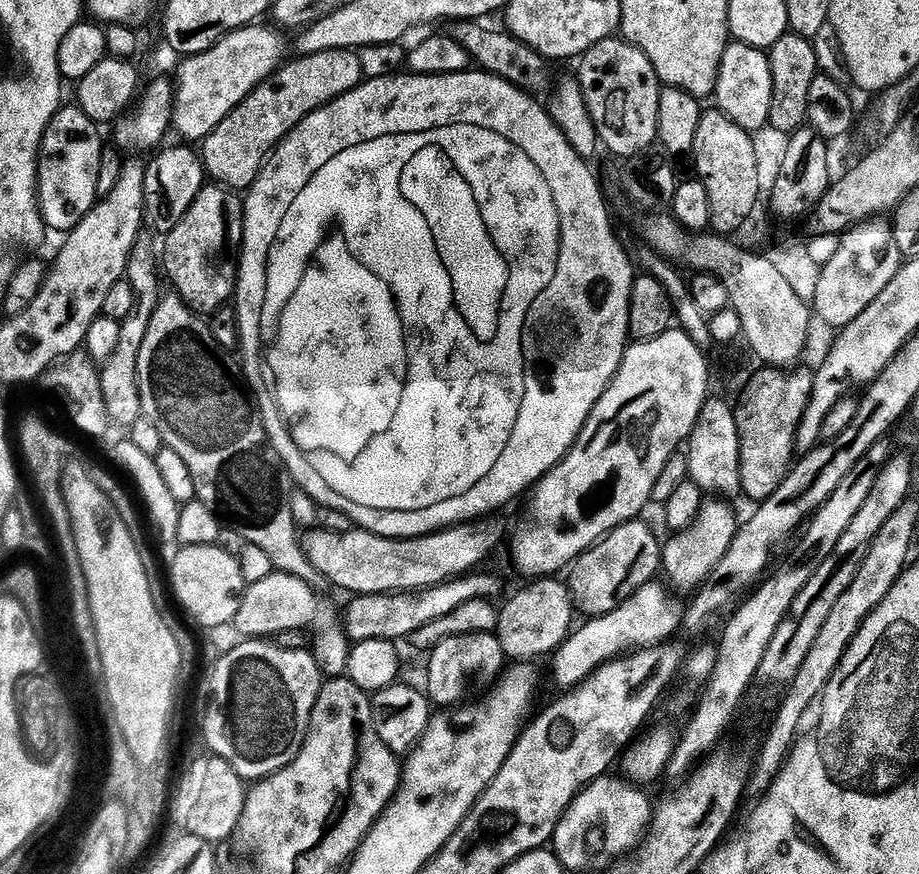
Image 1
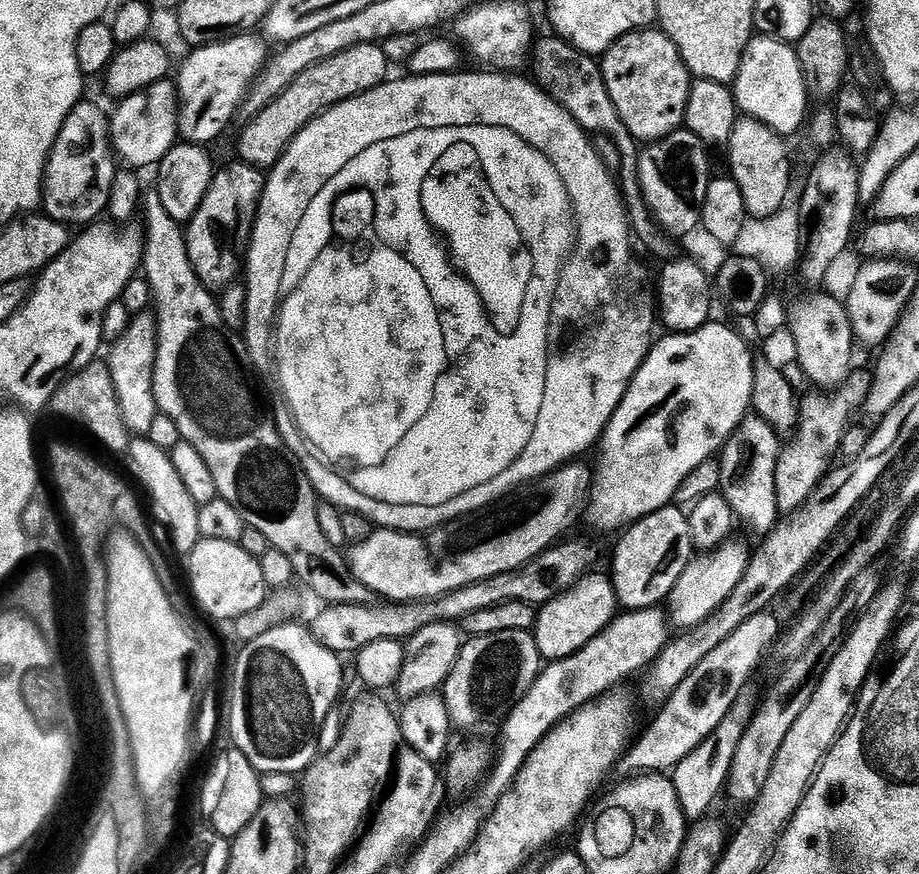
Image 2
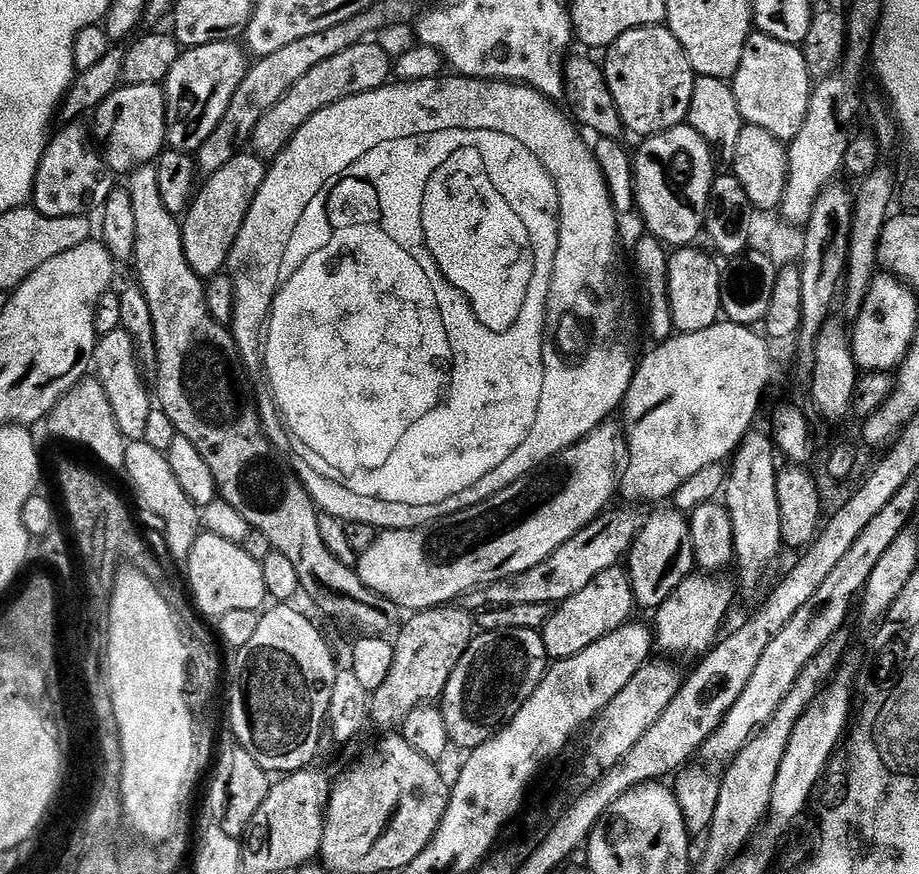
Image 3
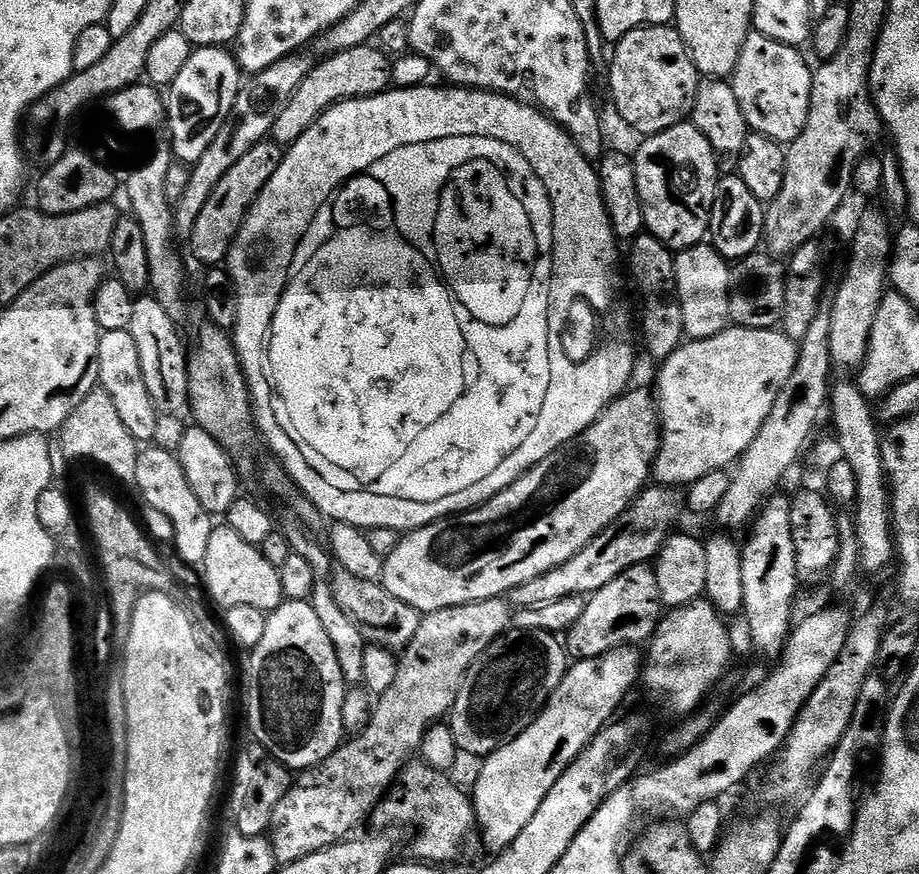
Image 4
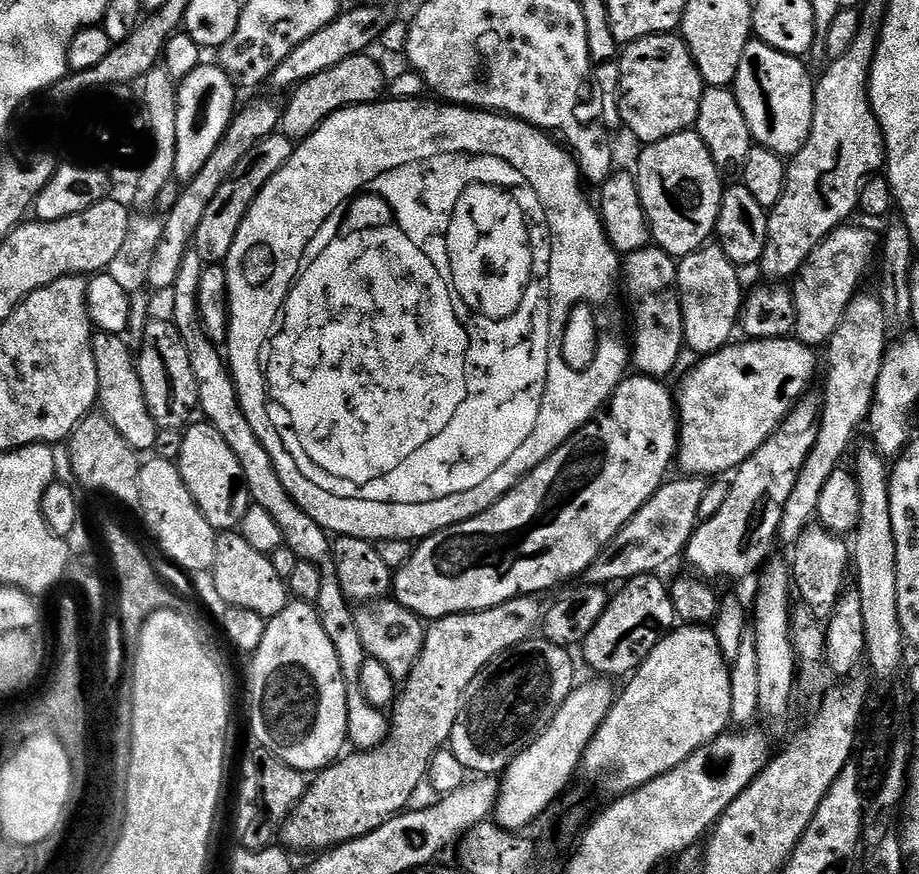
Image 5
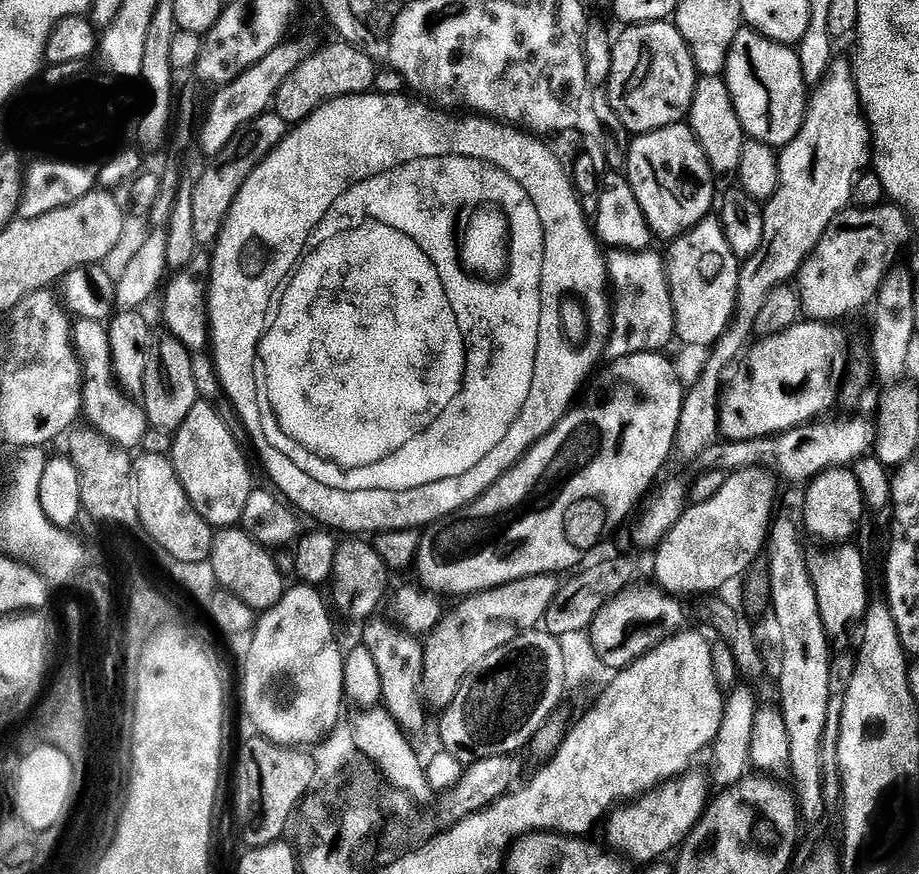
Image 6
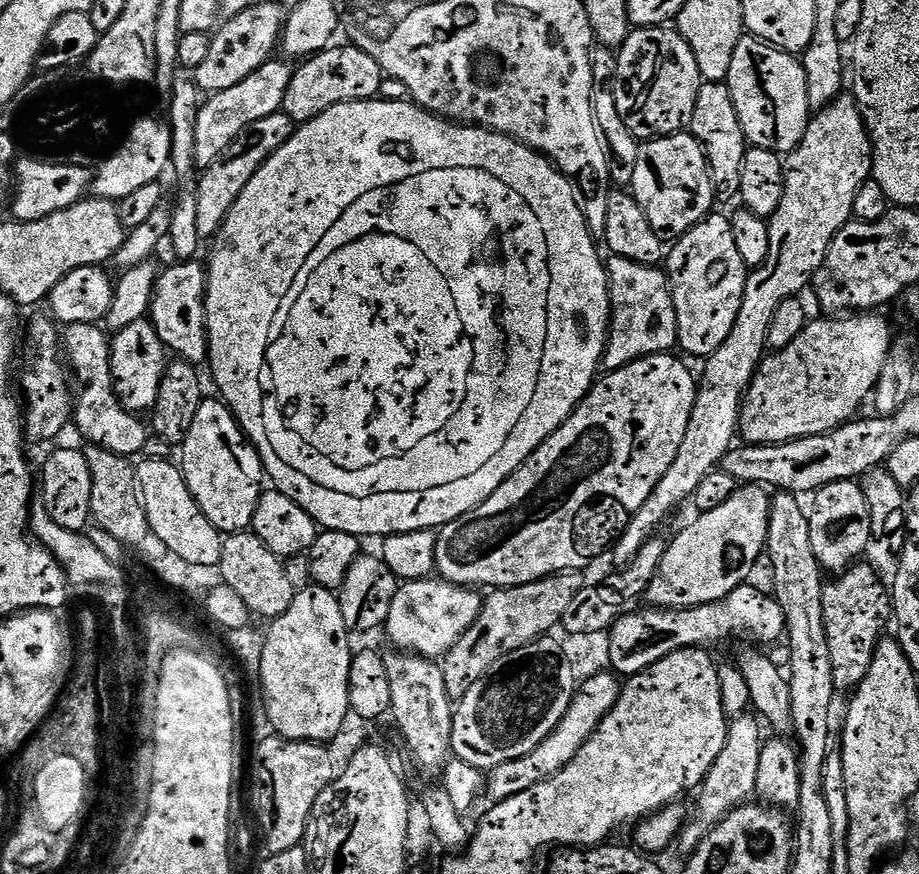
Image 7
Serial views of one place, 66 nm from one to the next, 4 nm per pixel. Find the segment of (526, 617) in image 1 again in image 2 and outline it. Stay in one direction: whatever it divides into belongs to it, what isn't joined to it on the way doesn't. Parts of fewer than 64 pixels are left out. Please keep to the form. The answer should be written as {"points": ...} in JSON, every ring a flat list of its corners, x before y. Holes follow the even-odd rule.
{"points":[[592,575,581,576,572,588,567,588,565,592,559,593,552,600,539,605,534,639,536,648,545,661,564,660,567,656,572,656,586,647,611,620,616,619,618,605,611,579,607,575]]}

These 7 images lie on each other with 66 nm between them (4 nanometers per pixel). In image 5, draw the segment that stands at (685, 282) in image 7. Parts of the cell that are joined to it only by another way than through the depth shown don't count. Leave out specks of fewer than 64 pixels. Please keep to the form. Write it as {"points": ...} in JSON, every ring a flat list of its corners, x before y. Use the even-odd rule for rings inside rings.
{"points":[[703,246,697,248,695,252,690,253,690,255,683,257,679,261,678,267,676,269,676,282,680,289,680,305,682,306,682,314,684,315,684,343,689,349,693,348,694,351,700,352,696,354,711,354,716,352,719,348,725,347,733,339,732,331,737,331,738,321,740,318,740,309,742,307,742,291,740,292,740,276,738,273,737,265,729,262,726,258,726,254,719,248,719,246]]}

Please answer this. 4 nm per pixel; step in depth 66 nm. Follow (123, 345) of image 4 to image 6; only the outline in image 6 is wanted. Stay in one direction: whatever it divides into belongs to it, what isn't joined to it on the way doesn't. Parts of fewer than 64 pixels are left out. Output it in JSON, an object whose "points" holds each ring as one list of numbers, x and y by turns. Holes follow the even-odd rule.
{"points":[[76,320,72,326,72,344,84,371,83,419,93,432,102,434,111,444,125,450,139,449,149,428,143,407,120,387,112,371,112,351,108,328,99,320]]}

